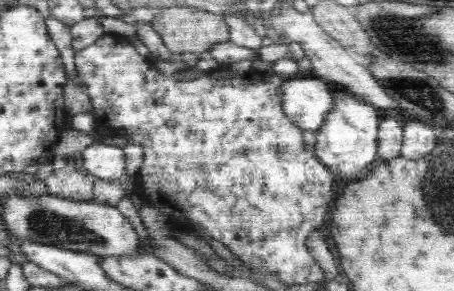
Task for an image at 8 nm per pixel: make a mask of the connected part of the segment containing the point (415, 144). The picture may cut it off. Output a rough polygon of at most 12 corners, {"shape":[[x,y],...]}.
{"shape":[[406,121],[400,155],[426,156],[438,137],[431,125]]}

